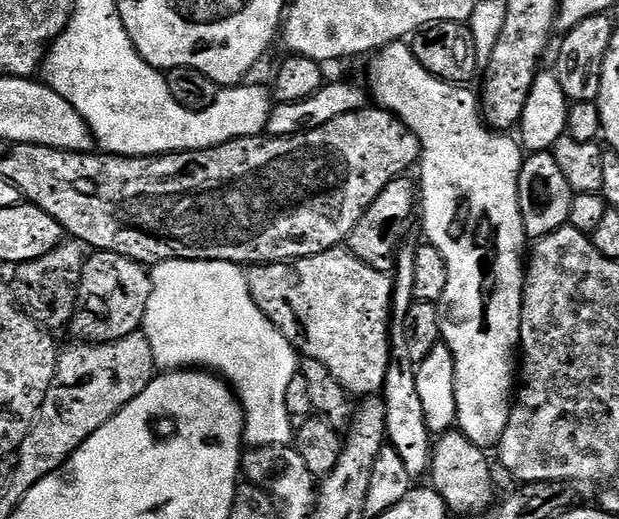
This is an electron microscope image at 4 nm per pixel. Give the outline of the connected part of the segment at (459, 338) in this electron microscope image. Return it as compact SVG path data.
M409 42L389 43L373 52L370 61L368 91L373 102L383 111L391 111L400 122L408 125L422 146L420 219L422 215L422 227L430 238L427 239L429 246L440 249L440 257L444 257L448 265L448 289L444 289L440 310L442 342L454 355L456 369L456 427L476 446L494 449L504 437L512 406L512 392L516 387L522 287L526 283L524 256L528 251L528 236L518 204L518 174L522 168L524 151L513 134L487 129L479 96L475 92L473 95L469 86L449 83L428 73L428 69L416 61Z

